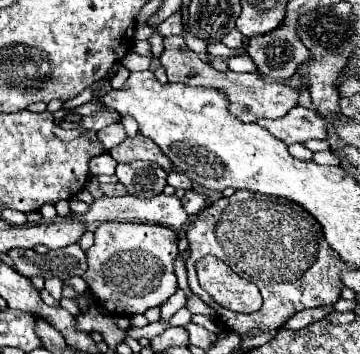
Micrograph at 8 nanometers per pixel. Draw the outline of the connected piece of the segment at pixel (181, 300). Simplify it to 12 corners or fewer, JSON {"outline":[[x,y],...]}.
{"outline":[[182,290],[160,306],[162,320],[168,320],[176,310],[186,306]]}

